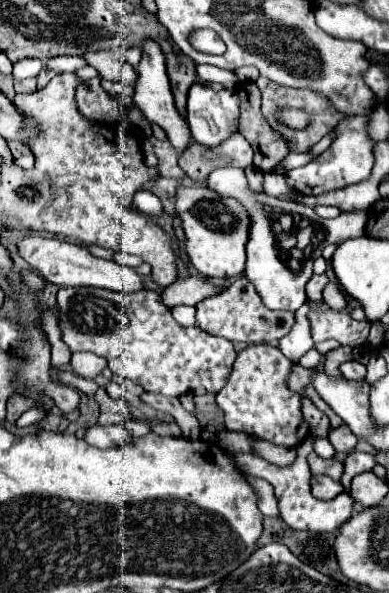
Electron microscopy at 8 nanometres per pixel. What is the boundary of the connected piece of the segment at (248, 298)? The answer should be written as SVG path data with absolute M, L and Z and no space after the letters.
M239 277L233 285L229 285L225 291L221 291L215 297L203 299L195 305L197 309L197 321L199 327L211 335L225 337L229 341L245 341L245 343L271 343L277 345L277 341L291 331L295 325L295 313L293 311L271 311L263 305L259 293L249 283L247 277Z

